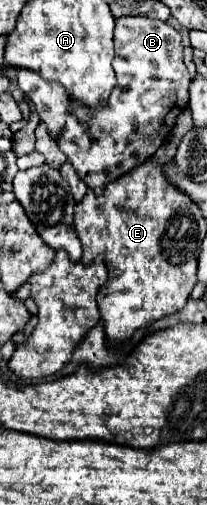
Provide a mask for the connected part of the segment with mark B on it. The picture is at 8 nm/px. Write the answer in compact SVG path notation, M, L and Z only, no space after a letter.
M150 17L116 19L114 49L116 49L114 71L116 71L118 85L110 93L110 99L106 101L104 107L84 107L76 101L70 101L58 83L44 81L38 73L28 69L18 71L18 85L34 103L34 109L40 115L40 121L46 123L48 127L48 135L56 139L60 151L68 157L68 161L72 163L80 179L96 195L102 193L104 185L132 171L136 165L144 163L166 141L166 137L172 133L172 127L176 125L178 113L184 109L188 101L188 85L190 85L190 75L182 59L182 49L184 49L182 37L174 27L170 27L164 21L150 19Z

